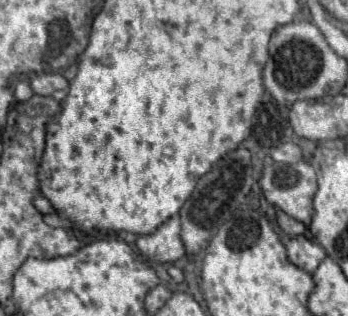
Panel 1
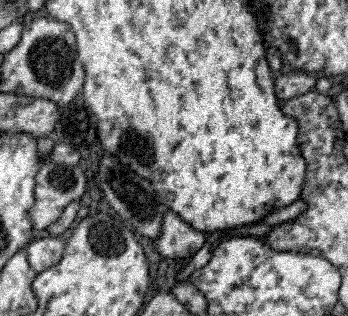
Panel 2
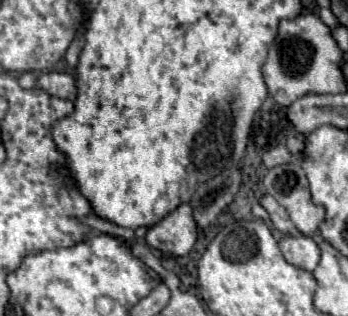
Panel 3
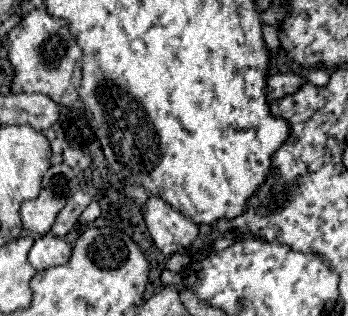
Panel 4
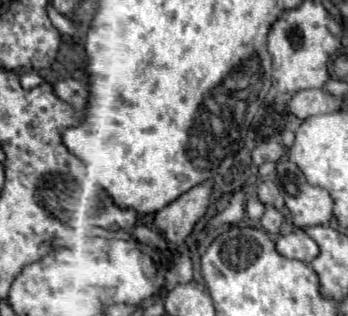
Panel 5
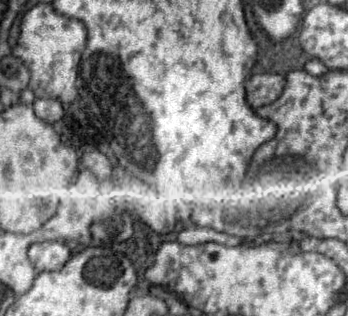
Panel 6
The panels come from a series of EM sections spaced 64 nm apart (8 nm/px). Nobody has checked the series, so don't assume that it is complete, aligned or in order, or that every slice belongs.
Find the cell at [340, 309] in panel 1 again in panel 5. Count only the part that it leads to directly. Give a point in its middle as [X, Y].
[341, 262]

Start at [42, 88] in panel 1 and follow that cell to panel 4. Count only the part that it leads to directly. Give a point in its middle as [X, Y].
[279, 86]

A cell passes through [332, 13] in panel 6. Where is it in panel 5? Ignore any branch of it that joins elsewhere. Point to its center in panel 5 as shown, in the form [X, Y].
[16, 34]

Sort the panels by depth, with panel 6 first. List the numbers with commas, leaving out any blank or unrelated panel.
6, 5, 4, 3, 2, 1

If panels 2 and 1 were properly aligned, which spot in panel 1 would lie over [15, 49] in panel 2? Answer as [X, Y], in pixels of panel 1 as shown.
[332, 49]

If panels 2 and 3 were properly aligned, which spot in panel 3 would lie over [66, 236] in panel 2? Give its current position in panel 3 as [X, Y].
[281, 236]

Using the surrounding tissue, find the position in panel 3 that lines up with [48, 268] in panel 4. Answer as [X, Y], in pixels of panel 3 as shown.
[299, 268]

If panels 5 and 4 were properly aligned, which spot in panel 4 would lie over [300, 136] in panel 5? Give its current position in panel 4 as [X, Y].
[48, 143]

